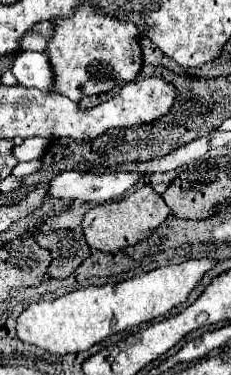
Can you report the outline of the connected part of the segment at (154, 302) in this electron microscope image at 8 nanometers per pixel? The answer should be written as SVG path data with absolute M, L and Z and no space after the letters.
M187 260L179 266L157 268L131 280L119 284L105 284L105 286L87 286L77 288L53 302L33 302L23 314L17 318L17 336L33 344L49 354L69 354L89 350L93 344L101 342L103 338L111 336L111 322L113 334L149 322L167 314L171 308L183 304L201 276L215 266L213 260Z

